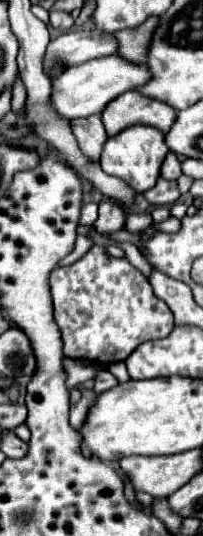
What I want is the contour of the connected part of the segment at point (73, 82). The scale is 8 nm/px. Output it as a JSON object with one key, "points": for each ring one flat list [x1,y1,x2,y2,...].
{"points":[[110,55,104,59,92,59,76,67,68,67,54,83,52,83,52,105,54,109,64,115,66,119,76,117,88,117,92,113,104,111,106,103,114,101,126,91,138,89,148,81,150,71,148,65,136,65,136,63,124,63,120,55]]}

